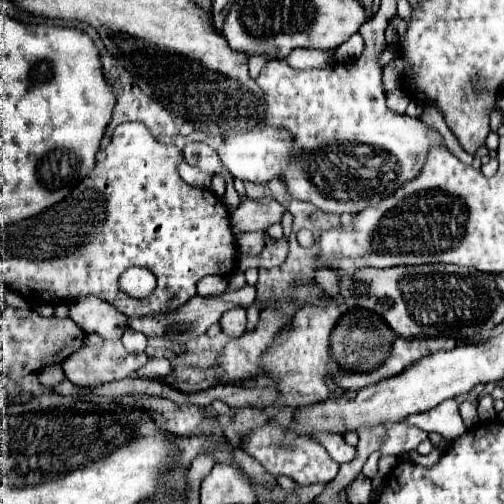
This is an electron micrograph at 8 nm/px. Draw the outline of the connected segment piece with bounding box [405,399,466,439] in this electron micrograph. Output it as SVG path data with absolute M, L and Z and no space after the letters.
M448 399L424 413L410 415L405 419L407 425L414 425L431 433L440 433L444 439L456 439L466 433L466 425L458 413L458 403Z

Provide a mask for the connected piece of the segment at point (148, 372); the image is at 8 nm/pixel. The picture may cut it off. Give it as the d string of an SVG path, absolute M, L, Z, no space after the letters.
M152 359L142 369L136 371L136 377L140 377L140 379L160 379L160 377L166 377L168 373L170 373L168 359Z

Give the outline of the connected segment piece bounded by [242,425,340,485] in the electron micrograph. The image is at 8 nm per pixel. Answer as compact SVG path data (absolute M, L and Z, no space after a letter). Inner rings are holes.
M272 425L272 431L254 431L250 437L242 441L242 447L246 453L250 453L254 459L258 459L264 469L272 475L288 475L298 485L310 485L310 483L330 483L336 475L340 465L328 455L328 451L310 437L298 437L288 431L284 431L278 425Z

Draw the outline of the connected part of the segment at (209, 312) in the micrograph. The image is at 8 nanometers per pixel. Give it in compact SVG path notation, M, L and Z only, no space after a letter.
M242 287L238 291L224 291L220 295L210 295L210 297L194 297L190 299L188 303L184 303L182 307L170 311L170 313L164 313L164 315L154 315L154 317L138 317L138 319L128 319L130 327L134 331L142 331L146 333L146 337L164 337L172 343L186 343L190 339L196 339L200 337L202 333L206 333L206 329L214 323L220 321L220 317L224 315L224 311L232 309L232 307L244 307L248 309L256 299L256 287Z

